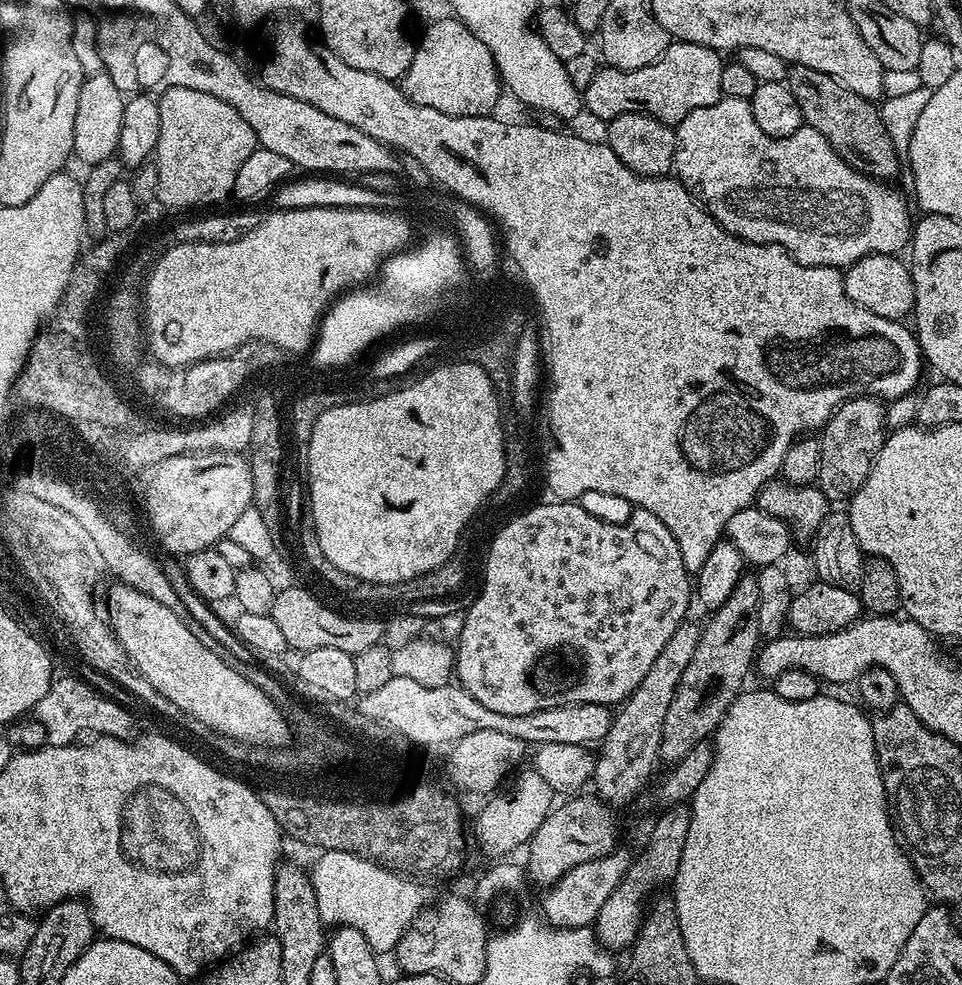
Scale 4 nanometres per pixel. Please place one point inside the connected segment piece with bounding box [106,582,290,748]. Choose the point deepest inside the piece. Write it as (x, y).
(156, 644)

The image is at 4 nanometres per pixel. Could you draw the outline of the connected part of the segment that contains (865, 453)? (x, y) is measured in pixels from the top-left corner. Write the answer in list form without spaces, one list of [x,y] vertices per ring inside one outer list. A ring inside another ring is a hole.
[[[855,396],[853,400],[847,400],[832,413],[831,420],[824,425],[819,433],[818,439],[822,450],[822,466],[818,470],[818,487],[823,496],[827,496],[829,501],[847,501],[866,482],[866,478],[872,469],[872,463],[876,461],[876,456],[880,453],[880,447],[884,444],[886,435],[885,427],[885,405],[874,396]]]

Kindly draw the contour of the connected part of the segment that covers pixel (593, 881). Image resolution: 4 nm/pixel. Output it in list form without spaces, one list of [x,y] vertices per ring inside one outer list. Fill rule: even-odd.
[[[614,850],[609,856],[574,866],[572,870],[562,874],[562,878],[558,878],[555,884],[545,891],[548,893],[544,896],[543,919],[556,928],[595,925],[598,910],[602,910],[606,898],[610,898],[610,894],[614,894],[618,882],[622,882],[622,878],[628,869],[630,856],[620,851]]]

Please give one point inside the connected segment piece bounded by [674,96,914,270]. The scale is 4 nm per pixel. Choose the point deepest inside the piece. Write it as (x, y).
(797, 192)

